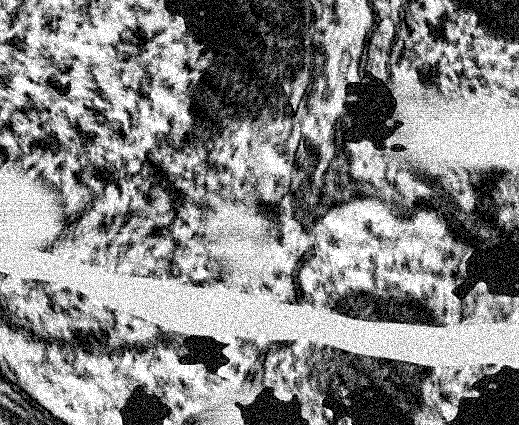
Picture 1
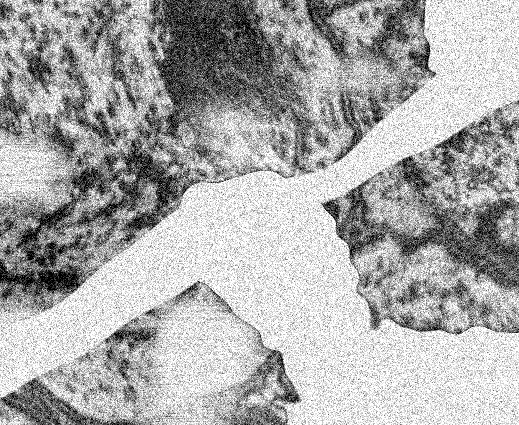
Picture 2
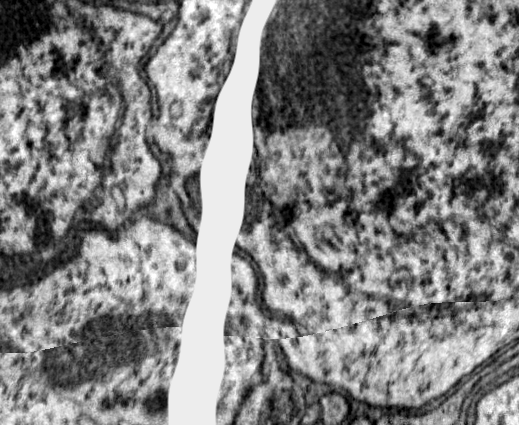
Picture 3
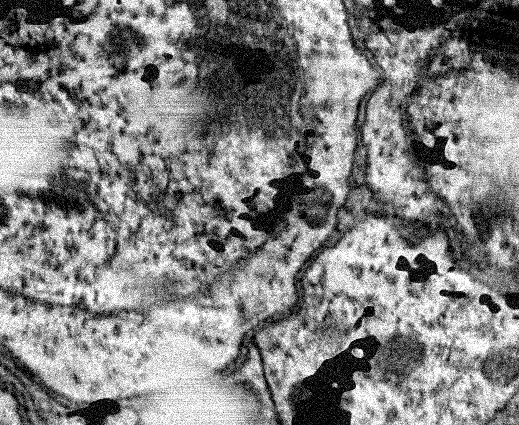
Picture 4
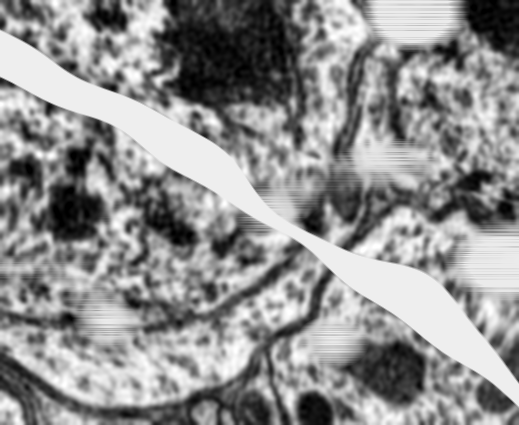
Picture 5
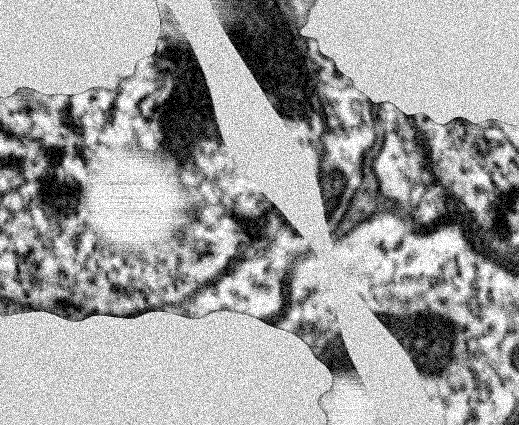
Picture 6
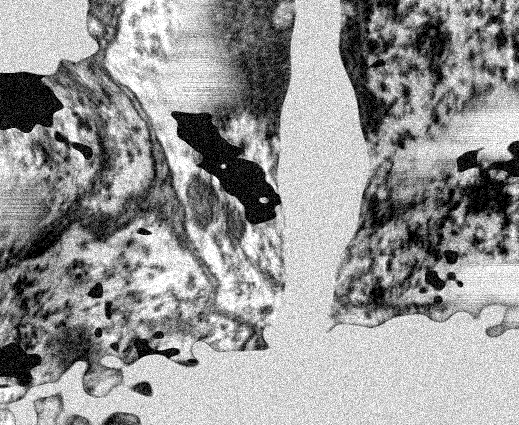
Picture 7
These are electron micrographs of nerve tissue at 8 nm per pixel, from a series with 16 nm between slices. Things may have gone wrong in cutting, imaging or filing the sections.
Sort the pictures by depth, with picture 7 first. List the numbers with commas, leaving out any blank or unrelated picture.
7, 4, 5, 6, 3, 1, 2

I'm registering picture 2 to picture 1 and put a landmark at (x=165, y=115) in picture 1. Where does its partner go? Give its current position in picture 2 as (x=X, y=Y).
(x=144, y=98)

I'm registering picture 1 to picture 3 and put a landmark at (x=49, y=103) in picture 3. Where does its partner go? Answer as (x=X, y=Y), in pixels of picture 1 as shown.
(x=451, y=71)

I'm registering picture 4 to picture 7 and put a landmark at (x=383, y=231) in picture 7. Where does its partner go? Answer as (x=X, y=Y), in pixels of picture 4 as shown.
(x=164, y=224)

